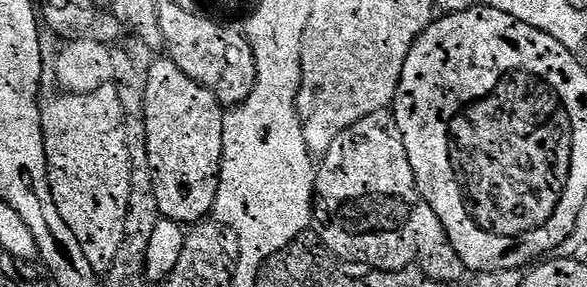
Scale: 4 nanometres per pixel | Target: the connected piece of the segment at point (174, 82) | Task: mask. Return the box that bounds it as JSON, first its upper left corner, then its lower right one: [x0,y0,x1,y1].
[144,59,224,227]

